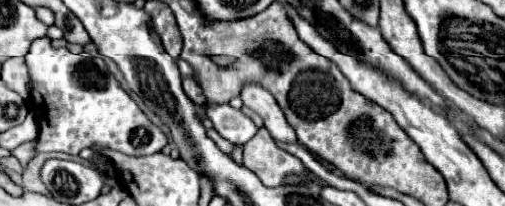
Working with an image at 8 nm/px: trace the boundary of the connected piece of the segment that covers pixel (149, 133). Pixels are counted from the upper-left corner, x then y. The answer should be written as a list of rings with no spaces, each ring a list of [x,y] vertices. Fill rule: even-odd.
[[[47,37],[33,41],[29,53],[25,55],[29,75],[33,81],[33,95],[31,95],[31,113],[39,123],[39,137],[37,137],[37,151],[61,151],[67,155],[79,155],[81,149],[99,145],[113,151],[121,151],[125,155],[153,155],[167,145],[165,133],[153,125],[147,115],[139,109],[139,105],[119,87],[113,75],[107,79],[107,65],[101,57],[85,59],[83,55],[73,55],[69,49],[59,47],[55,49]]]

